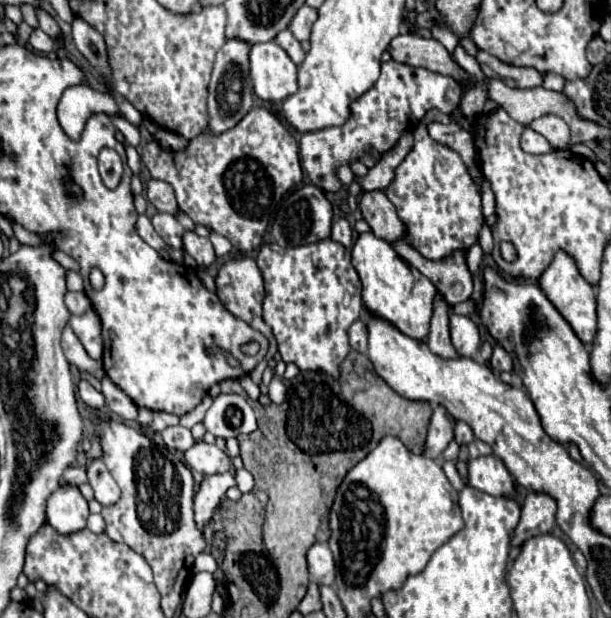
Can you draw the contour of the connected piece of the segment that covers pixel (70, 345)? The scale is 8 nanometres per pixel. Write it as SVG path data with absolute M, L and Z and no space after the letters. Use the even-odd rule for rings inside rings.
M65 327L63 329L63 337L61 337L61 347L63 347L63 353L67 357L67 361L71 365L75 365L77 369L81 371L87 371L91 373L93 377L97 379L103 379L105 377L105 371L103 371L103 365L101 361L95 361L87 355L87 351L83 349L83 345L79 343L79 339L75 337L75 333L71 331L71 327ZM95 371L99 371L99 375L95 375Z

